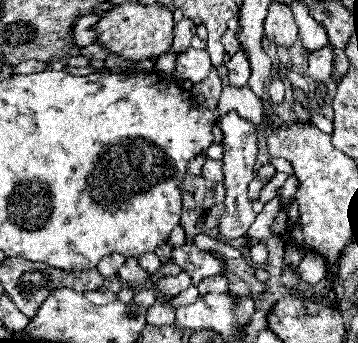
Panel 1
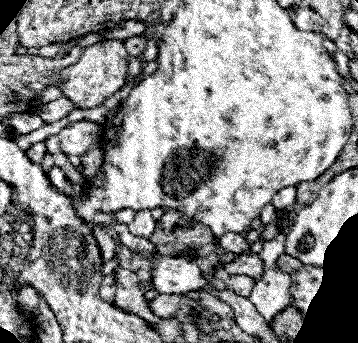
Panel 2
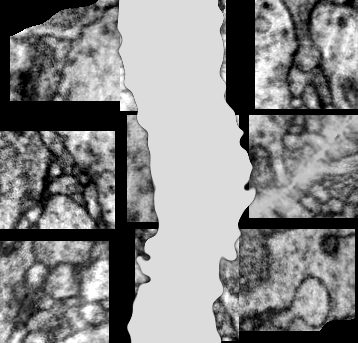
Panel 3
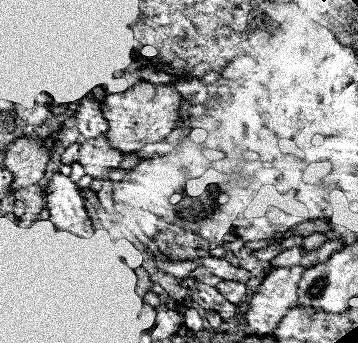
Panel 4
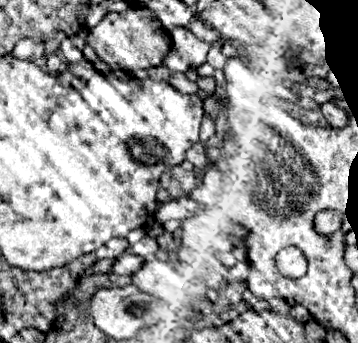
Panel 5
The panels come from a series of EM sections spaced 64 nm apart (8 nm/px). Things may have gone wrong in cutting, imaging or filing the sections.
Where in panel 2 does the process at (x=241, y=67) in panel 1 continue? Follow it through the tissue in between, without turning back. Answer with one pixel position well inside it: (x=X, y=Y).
(x=59, y=181)

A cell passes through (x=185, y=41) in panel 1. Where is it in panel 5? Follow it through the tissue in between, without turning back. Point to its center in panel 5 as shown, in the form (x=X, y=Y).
(x=171, y=13)

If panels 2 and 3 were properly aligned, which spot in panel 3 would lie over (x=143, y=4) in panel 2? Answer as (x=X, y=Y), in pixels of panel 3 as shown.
(x=37, y=158)

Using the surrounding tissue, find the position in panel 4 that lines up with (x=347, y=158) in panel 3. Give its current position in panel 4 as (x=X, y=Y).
(x=225, y=302)

